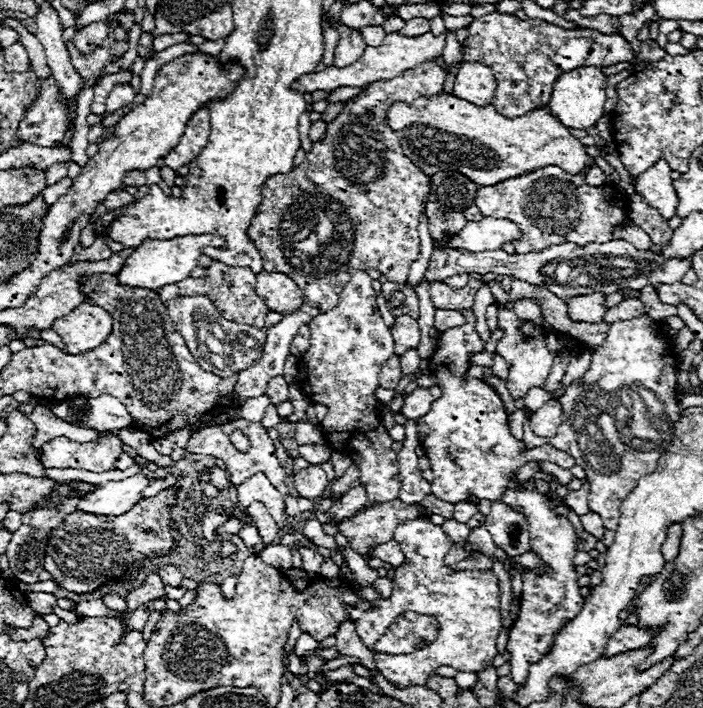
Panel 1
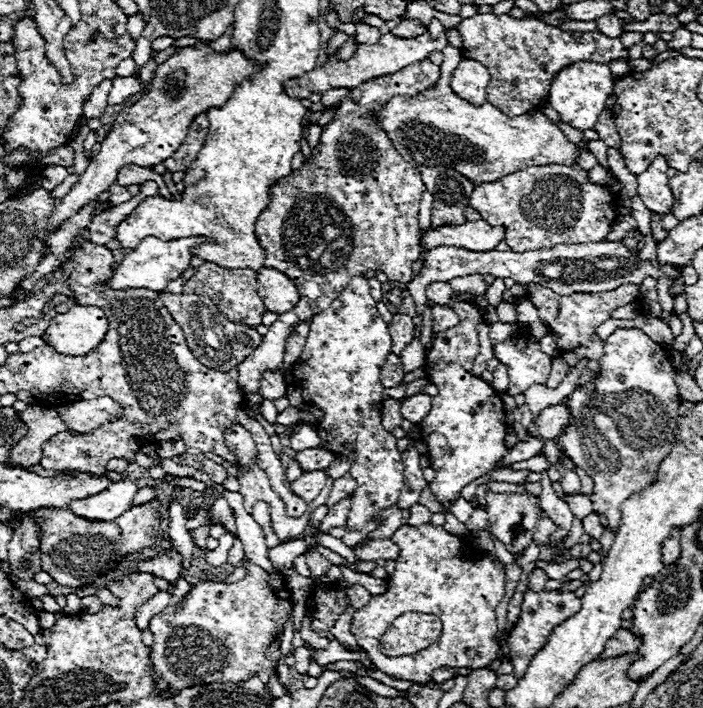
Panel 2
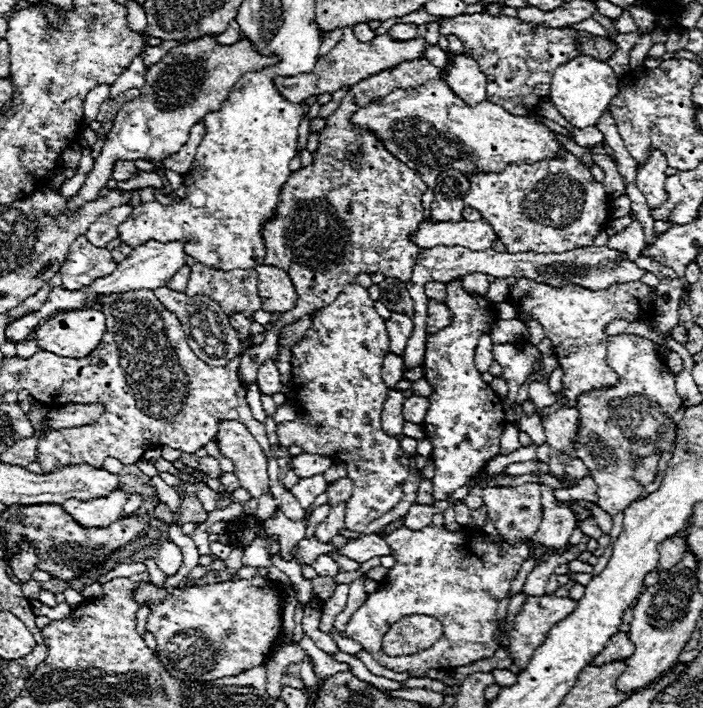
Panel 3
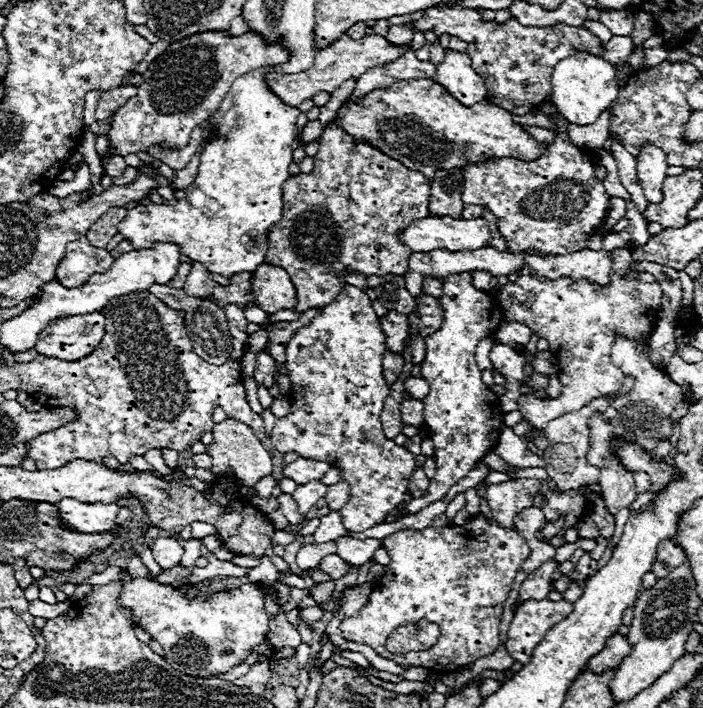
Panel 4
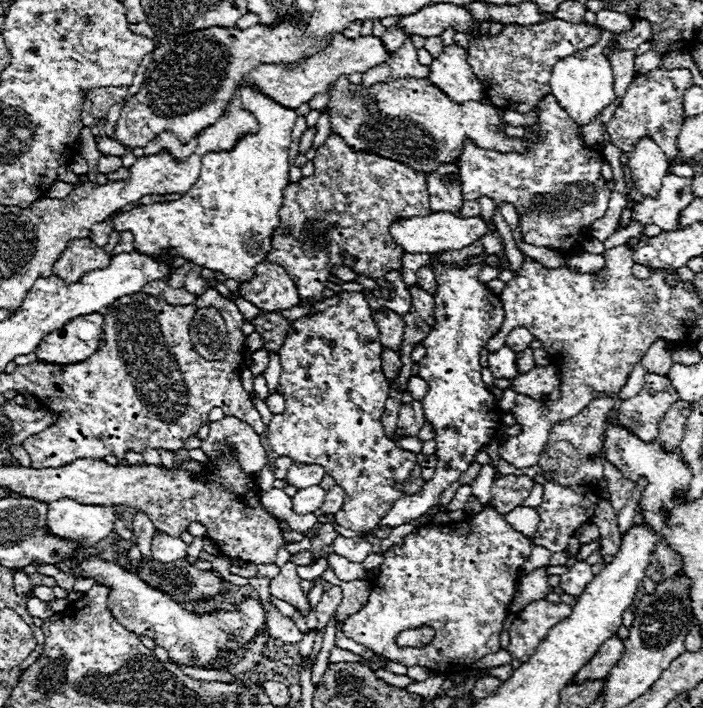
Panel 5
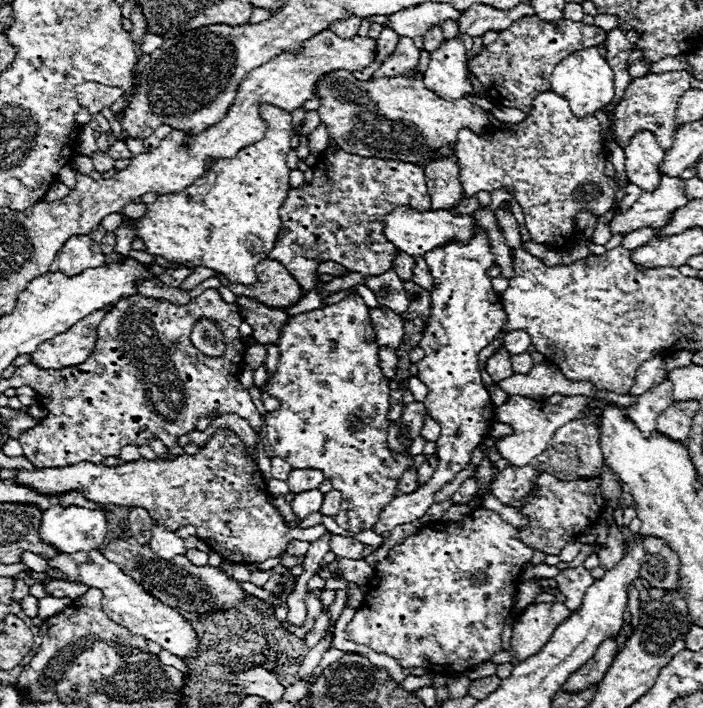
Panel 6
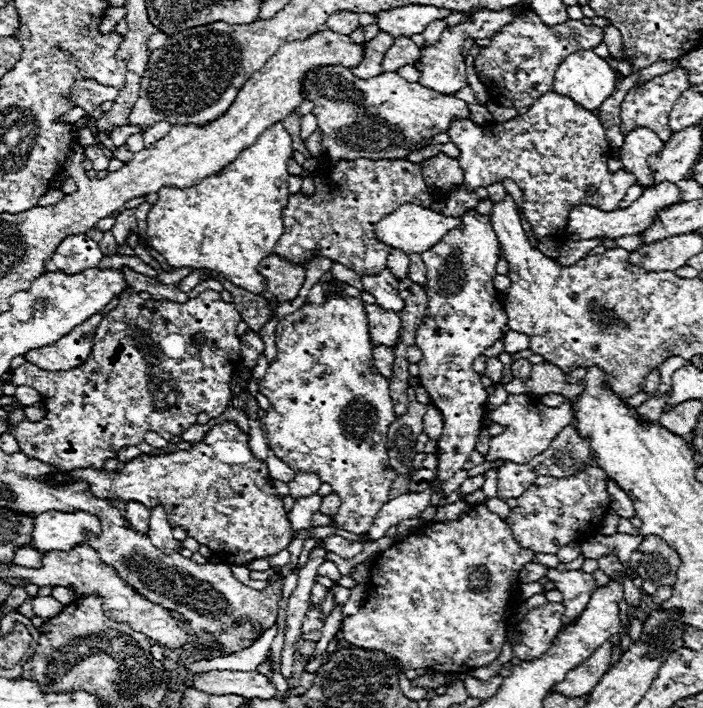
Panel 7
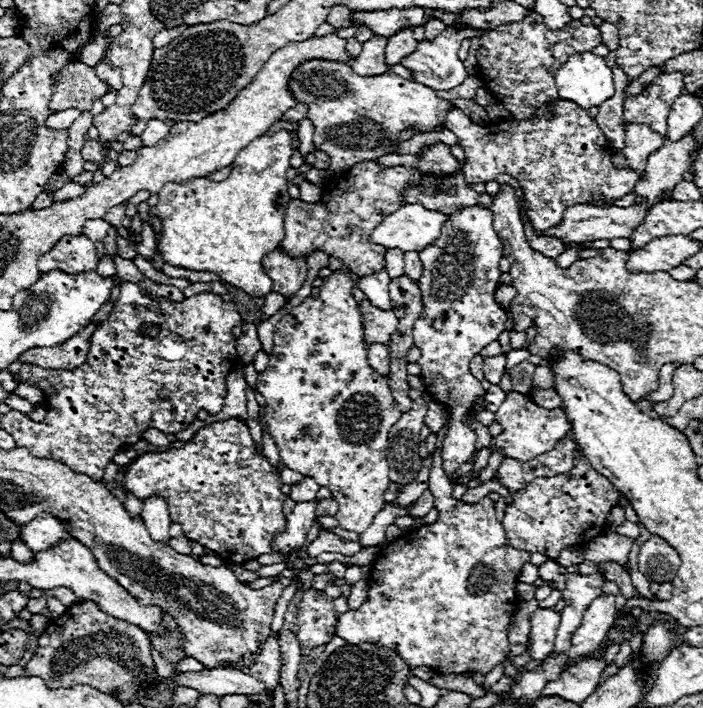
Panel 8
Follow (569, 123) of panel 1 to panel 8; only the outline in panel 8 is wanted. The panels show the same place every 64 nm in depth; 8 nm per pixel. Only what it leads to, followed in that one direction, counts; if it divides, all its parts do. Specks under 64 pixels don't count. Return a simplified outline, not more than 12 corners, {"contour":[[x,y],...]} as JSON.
{"contour":[[592,52],[556,72],[560,98],[584,110],[614,96],[612,70]]}

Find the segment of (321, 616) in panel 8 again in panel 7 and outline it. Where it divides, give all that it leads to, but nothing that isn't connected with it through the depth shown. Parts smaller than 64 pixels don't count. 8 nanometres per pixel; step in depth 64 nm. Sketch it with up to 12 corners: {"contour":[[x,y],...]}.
{"contour":[[310,602],[302,620],[302,640],[318,642],[324,620],[320,604]]}

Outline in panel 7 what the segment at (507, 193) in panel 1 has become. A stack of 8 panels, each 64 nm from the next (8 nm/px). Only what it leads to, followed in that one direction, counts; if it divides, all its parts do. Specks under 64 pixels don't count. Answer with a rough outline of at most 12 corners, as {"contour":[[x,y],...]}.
{"contour":[[548,92],[530,112],[454,118],[464,188],[512,178],[536,240],[568,212],[612,210],[636,184],[608,170],[592,112]]}

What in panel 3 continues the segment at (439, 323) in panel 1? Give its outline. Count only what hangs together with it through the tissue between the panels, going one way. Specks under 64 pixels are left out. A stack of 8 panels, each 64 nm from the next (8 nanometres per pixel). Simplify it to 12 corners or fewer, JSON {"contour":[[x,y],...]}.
{"contour":[[428,300],[426,332],[434,334],[450,324],[446,304]]}

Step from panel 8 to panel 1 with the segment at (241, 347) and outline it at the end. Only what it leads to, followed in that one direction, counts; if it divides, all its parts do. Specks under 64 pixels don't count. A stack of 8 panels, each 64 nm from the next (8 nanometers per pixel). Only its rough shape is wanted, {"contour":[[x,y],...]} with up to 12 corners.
{"contour":[[282,376],[268,382],[266,396],[272,404],[288,400],[288,384]]}

